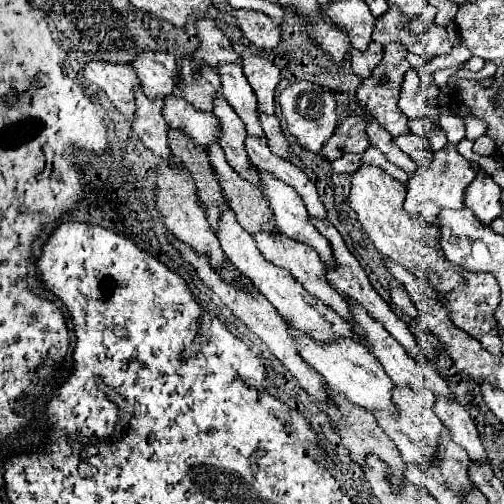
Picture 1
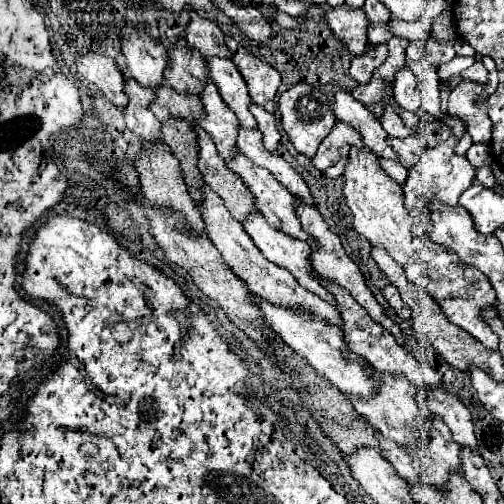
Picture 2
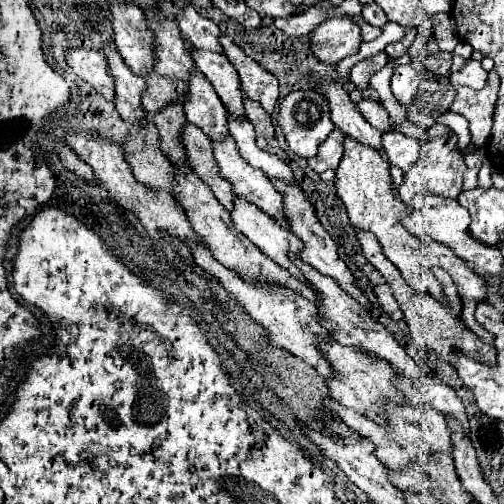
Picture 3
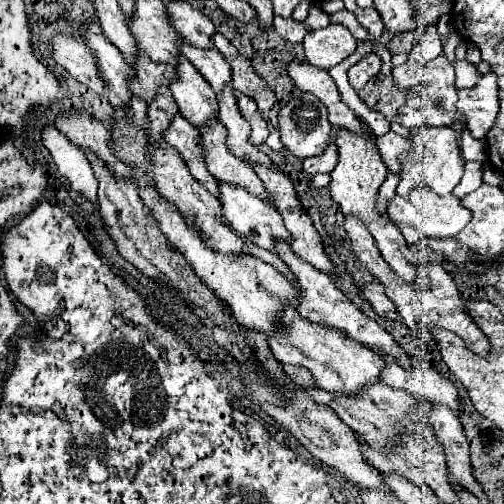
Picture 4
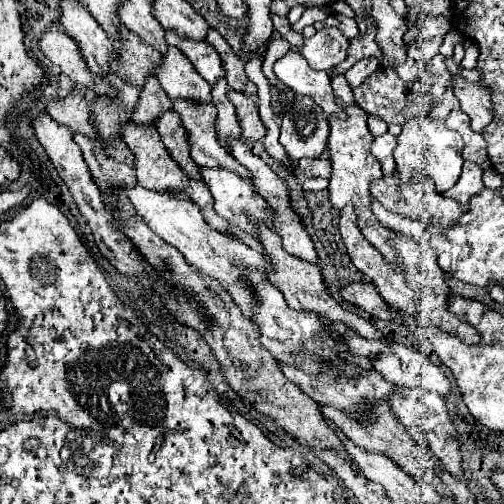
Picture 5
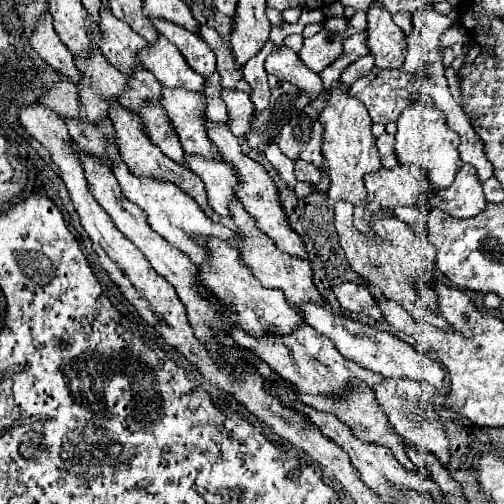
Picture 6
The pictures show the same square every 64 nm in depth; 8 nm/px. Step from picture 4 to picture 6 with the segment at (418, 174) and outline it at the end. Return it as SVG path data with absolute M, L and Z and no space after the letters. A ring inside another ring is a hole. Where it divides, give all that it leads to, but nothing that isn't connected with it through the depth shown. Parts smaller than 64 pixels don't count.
M420 96L412 100L396 120L398 130L396 130L396 156L400 164L416 164L420 168L426 168L430 172L432 182L438 188L446 188L454 182L456 172L460 170L462 162L458 156L458 144L460 138L454 130L446 126L446 116L436 110L434 100L430 96Z

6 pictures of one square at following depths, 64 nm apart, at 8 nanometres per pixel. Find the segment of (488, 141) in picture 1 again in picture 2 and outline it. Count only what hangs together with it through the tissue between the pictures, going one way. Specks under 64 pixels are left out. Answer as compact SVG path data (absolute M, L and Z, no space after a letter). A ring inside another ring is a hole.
M472 144L470 150L466 152L466 158L468 158L468 162L472 164L474 170L478 170L480 166L490 164L494 160L492 154L490 154L490 146L488 144Z

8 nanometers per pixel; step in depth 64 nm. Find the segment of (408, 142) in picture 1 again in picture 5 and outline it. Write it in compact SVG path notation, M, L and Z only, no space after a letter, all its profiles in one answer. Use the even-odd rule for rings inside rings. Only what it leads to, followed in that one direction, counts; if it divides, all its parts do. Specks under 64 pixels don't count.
M388 132L374 138L374 142L372 142L372 154L376 156L376 160L380 160L384 174L392 174L396 170L394 156L392 156L394 148L396 148L396 136L392 136Z

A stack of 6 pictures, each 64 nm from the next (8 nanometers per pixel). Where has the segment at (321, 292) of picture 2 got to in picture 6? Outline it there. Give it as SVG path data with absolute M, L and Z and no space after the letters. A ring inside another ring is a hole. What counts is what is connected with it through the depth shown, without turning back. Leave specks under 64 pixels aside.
M184 154L184 164L202 178L210 208L220 216L228 216L228 202L236 198L236 174L232 172L232 168L228 168L228 164L220 160L208 160L204 156L188 154Z

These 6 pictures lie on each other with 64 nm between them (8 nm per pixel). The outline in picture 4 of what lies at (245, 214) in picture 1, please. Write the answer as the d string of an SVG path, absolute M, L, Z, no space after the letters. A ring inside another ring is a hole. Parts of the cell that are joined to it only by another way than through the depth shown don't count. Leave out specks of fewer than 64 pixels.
M176 114L170 122L170 126L164 130L164 140L178 150L178 154L182 156L182 160L186 162L190 174L212 194L218 192L216 180L212 178L212 174L208 172L206 164L204 164L204 156L202 146L200 146L200 132L188 124L188 120L184 120L184 116Z

